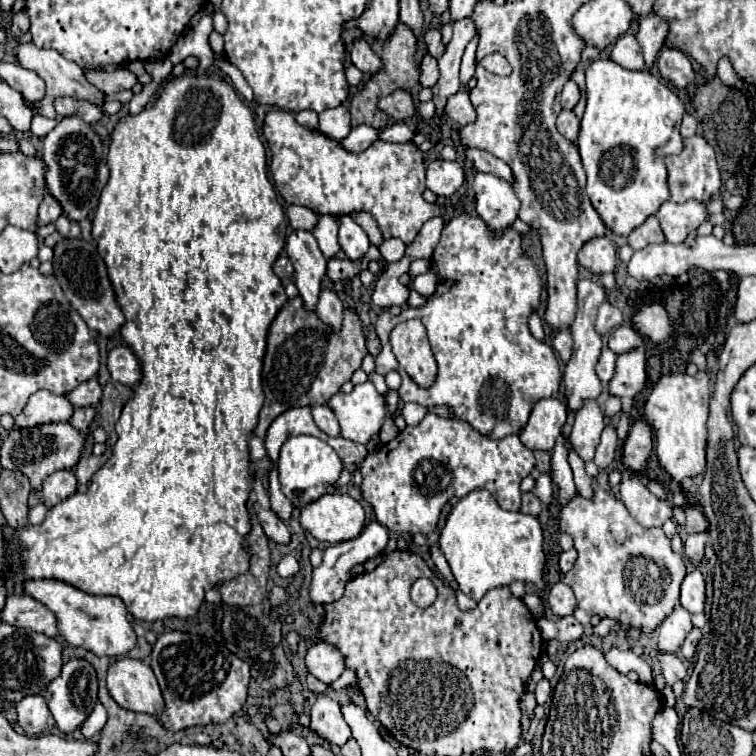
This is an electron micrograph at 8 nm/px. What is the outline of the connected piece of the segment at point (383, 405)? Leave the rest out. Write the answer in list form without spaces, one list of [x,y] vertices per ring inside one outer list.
[[[364,382],[364,384],[358,384],[354,386],[354,390],[350,394],[344,394],[344,392],[338,392],[336,396],[330,398],[328,406],[332,408],[332,412],[336,414],[338,418],[338,424],[340,424],[340,436],[352,440],[352,442],[358,442],[358,444],[366,444],[374,434],[378,434],[384,418],[388,412],[396,412],[398,408],[398,392],[396,390],[388,390],[386,398],[380,396],[374,388],[372,382]]]

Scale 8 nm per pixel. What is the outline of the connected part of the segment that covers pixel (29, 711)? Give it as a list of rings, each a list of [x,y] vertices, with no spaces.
[[[26,696],[18,704],[18,724],[26,736],[42,736],[48,730],[50,710],[42,696]]]

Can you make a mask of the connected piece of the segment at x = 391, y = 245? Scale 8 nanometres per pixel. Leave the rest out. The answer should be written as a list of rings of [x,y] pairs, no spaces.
[[[390,238],[390,240],[384,240],[384,244],[380,246],[380,254],[382,254],[388,262],[398,262],[398,260],[404,258],[406,247],[406,244],[399,238]]]

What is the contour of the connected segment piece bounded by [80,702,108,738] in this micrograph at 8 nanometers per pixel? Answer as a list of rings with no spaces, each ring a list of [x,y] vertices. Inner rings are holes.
[[[98,702],[96,706],[94,706],[94,710],[92,710],[92,714],[84,720],[84,724],[82,724],[82,734],[86,736],[86,738],[90,738],[90,736],[94,736],[94,734],[98,734],[102,728],[104,728],[104,724],[106,724],[106,718],[108,718],[108,714],[106,714],[106,708]]]

